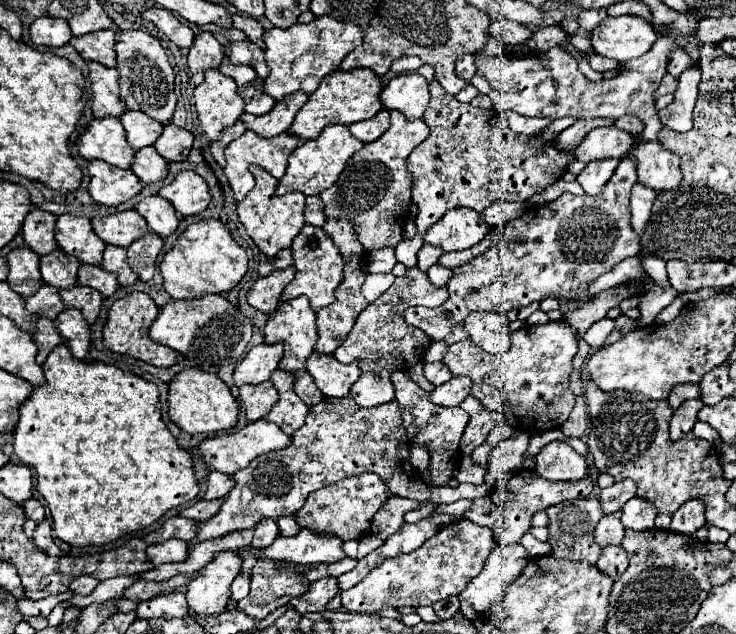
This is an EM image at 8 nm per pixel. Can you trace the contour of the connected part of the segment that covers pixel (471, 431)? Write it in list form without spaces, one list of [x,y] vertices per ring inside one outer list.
[[[468,395],[460,403],[460,407],[470,415],[470,421],[468,421],[468,425],[464,429],[464,435],[460,439],[460,451],[464,455],[470,455],[474,451],[474,447],[478,447],[478,445],[482,445],[486,441],[488,431],[492,427],[496,427],[498,423],[504,423],[506,419],[504,419],[504,415],[500,415],[496,411],[494,413],[486,411],[482,407],[482,403],[478,399],[474,399],[472,395]]]

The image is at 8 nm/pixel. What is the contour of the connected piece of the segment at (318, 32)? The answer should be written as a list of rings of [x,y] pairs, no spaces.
[[[324,15],[316,17],[308,25],[296,23],[288,29],[272,27],[262,35],[262,39],[266,43],[266,63],[270,67],[270,75],[262,81],[262,87],[266,95],[282,101],[286,95],[296,91],[312,95],[318,89],[320,79],[338,69],[342,59],[362,43],[362,29]]]

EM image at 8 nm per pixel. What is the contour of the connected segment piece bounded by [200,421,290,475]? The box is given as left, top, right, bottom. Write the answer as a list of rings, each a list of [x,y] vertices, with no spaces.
[[[254,421],[254,423],[248,423],[246,427],[242,427],[238,431],[204,439],[200,443],[200,453],[204,457],[204,463],[210,469],[216,469],[216,471],[226,473],[226,475],[234,475],[234,471],[246,467],[246,463],[250,463],[258,455],[264,455],[264,453],[274,451],[274,449],[282,449],[288,443],[290,443],[290,437],[276,423],[270,423],[270,421]]]

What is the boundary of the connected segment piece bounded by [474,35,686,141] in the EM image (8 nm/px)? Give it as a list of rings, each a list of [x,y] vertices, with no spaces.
[[[662,35],[656,39],[656,43],[650,47],[650,51],[646,51],[646,55],[626,61],[620,67],[620,73],[614,79],[602,79],[598,83],[588,81],[576,67],[576,59],[564,49],[564,47],[554,47],[546,53],[530,53],[526,57],[488,57],[484,53],[474,53],[474,63],[476,63],[476,73],[486,77],[490,83],[490,99],[494,103],[496,111],[516,111],[520,115],[528,115],[528,117],[608,117],[608,119],[618,119],[624,115],[634,115],[644,123],[644,131],[638,135],[638,139],[642,141],[656,141],[658,139],[658,131],[662,129],[662,123],[658,119],[658,111],[654,109],[654,97],[652,93],[656,91],[660,79],[666,73],[666,65],[668,65],[668,55],[676,49],[684,49],[686,39],[674,39],[668,35]]]

